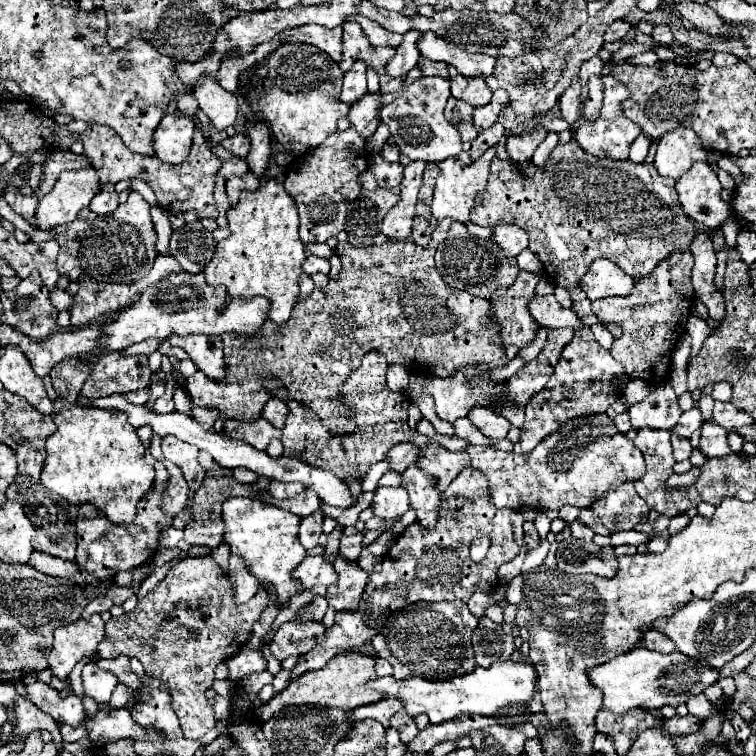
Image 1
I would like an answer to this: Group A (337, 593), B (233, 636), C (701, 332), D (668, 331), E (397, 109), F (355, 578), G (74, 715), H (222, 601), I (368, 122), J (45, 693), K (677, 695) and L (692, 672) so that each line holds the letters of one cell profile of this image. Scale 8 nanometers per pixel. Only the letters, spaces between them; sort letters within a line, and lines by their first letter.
A F
B H
C
D
E
G J
I
K L

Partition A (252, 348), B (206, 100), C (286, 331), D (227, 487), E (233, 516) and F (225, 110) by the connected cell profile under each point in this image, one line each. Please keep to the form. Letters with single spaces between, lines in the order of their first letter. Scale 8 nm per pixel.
A C
B F
D
E

